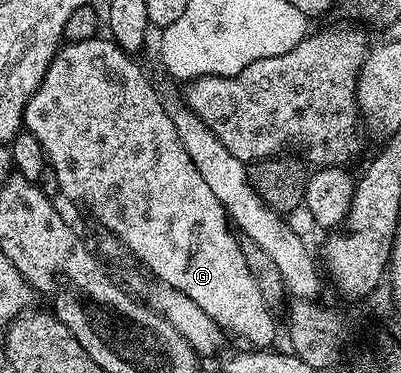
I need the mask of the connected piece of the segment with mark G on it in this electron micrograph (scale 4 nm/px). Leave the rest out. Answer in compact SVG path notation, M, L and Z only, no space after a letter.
M97 36L83 42L67 41L54 55L50 67L46 70L44 80L28 100L24 119L25 129L32 136L36 136L36 140L40 140L46 153L49 169L56 172L59 191L63 195L66 193L74 202L83 202L94 213L95 220L108 233L115 234L136 257L140 258L143 264L158 277L155 279L161 285L176 288L180 292L184 292L184 296L188 296L190 300L196 300L196 304L200 304L200 308L204 308L204 312L208 312L208 316L212 316L212 320L221 326L223 331L230 333L231 330L232 333L239 334L240 337L248 341L245 343L251 347L273 347L275 345L273 343L274 318L270 315L273 313L271 307L266 305L260 288L256 288L256 280L248 268L248 263L244 260L244 252L238 243L239 235L232 229L232 223L226 217L226 209L222 207L220 200L216 200L216 195L212 192L212 188L208 188L204 176L200 176L196 164L192 164L192 156L188 156L188 152L184 150L184 144L180 140L180 136L176 134L172 120L168 120L168 112L164 112L163 95L158 94L157 88L150 83L149 76L134 61L135 59L131 55L127 54L125 50L121 50L113 40L106 36Z

